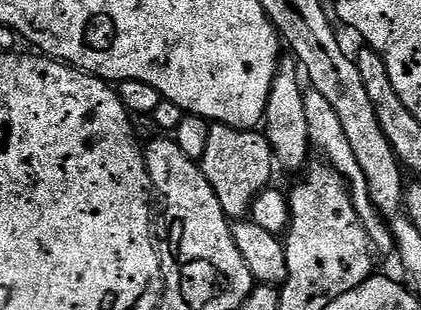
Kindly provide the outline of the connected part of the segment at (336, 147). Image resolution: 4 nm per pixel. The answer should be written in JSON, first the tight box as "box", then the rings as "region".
{"box":[304,88,394,250],"region":[[[311,88],[305,92],[304,102],[306,103],[306,127],[310,127],[312,145],[324,152],[323,160],[332,166],[332,170],[347,185],[348,194],[354,203],[354,211],[358,211],[358,219],[362,221],[362,227],[366,229],[366,235],[372,241],[373,250],[391,250],[394,245],[392,233],[379,211],[372,206],[370,187],[366,187],[366,177],[362,175],[362,169],[358,167],[358,159],[355,158],[354,151],[346,139],[346,131],[342,131],[342,122],[338,120],[334,107],[330,107],[330,103],[326,103],[326,99],[322,99],[322,95],[318,95],[318,91]]]}

